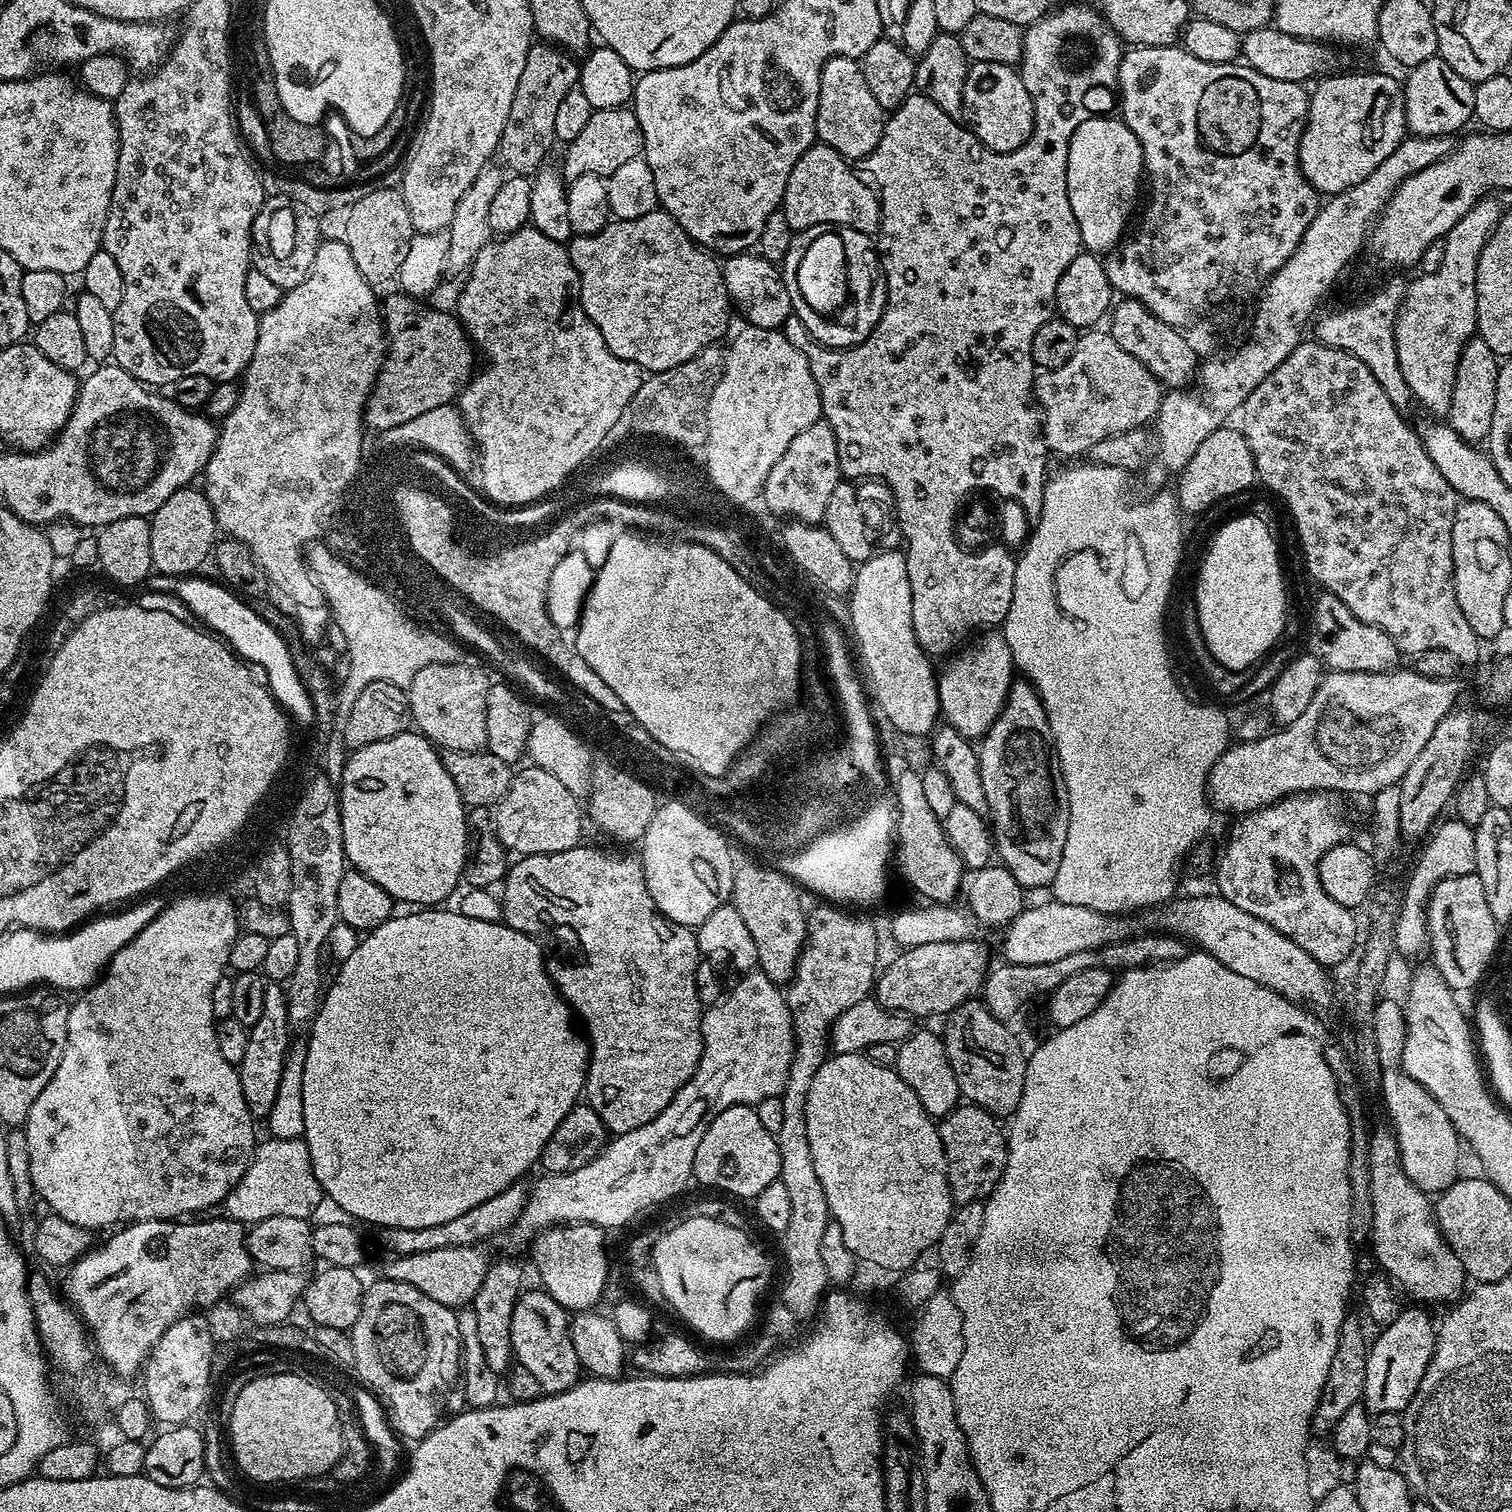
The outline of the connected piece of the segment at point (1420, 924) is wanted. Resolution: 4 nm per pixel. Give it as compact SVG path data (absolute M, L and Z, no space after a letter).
M1455 818L1448 819L1437 823L1427 839L1423 841L1423 844L1425 843L1424 849L1421 850L1420 857L1417 858L1416 865L1413 866L1412 873L1408 876L1408 885L1404 888L1404 897L1398 900L1393 942L1395 951L1399 955L1416 956L1423 948L1425 951L1429 947L1427 907L1428 896L1431 894L1434 885L1451 876L1475 873L1475 827Z

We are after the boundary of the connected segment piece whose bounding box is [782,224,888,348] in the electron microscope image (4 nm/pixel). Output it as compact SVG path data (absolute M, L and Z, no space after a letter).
M825 225L810 226L803 228L800 232L795 233L790 242L790 250L786 250L786 258L782 265L782 275L786 291L792 299L792 311L806 326L806 330L820 344L825 344L827 348L853 348L855 344L860 344L876 329L876 323L880 321L880 315L884 312L884 303L888 301L888 289L884 282L884 274L880 267L880 258L876 250L873 237L862 234L853 228L840 228L839 236L842 240L842 245L845 246L845 262L846 270L848 271L848 296L845 299L843 307L835 314L820 313L818 310L808 308L806 301L802 298L802 294L798 290L798 266L802 260L803 254L806 253L806 248L814 239L818 238L826 231Z

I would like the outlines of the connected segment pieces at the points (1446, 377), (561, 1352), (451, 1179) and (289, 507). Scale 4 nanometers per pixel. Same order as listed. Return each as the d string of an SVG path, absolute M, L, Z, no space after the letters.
M1485 198L1476 203L1466 215L1448 231L1448 235L1444 237L1444 257L1442 258L1442 266L1438 266L1438 270L1426 272L1417 275L1417 280L1413 284L1409 283L1404 289L1404 301L1400 304L1400 309L1396 312L1396 325L1394 326L1394 342L1396 343L1396 353L1398 354L1398 366L1402 370L1402 378L1406 378L1406 386L1410 386L1415 403L1421 404L1428 411L1428 414L1436 414L1432 412L1447 413L1450 406L1450 398L1454 390L1454 374L1456 373L1456 363L1462 354L1464 344L1467 340L1472 339L1476 332L1476 271L1478 270L1478 258L1482 254L1482 246L1487 242L1488 236L1496 228L1496 223L1500 221L1502 204L1496 201L1496 198Z
M524 1290L516 1300L514 1314L510 1323L510 1342L512 1343L512 1355L515 1363L534 1374L545 1393L565 1392L570 1390L581 1379L582 1369L578 1362L578 1354L574 1354L574 1342L570 1342L569 1313L561 1304L554 1302L550 1294L543 1290L529 1292Z
M412 910L409 916L393 915L382 926L373 928L359 941L357 949L350 958L339 961L336 977L332 985L327 985L320 1001L320 1007L316 1010L316 1016L312 1019L310 1031L312 1036L307 1037L308 1049L306 1050L306 1066L302 1074L302 1114L304 1115L303 1140L308 1144L310 1150L310 1162L314 1166L314 1178L318 1178L321 1193L328 1196L348 1216L356 1220L365 1220L368 1224L376 1224L377 1229L381 1228L421 1228L422 1226L439 1226L441 1222L451 1222L466 1210L474 1210L474 1206L486 1202L488 1198L494 1198L494 1194L502 1194L510 1185L523 1181L524 1175L533 1167L537 1167L542 1150L546 1142L550 1142L550 1134L558 1130L558 1122L570 1114L570 1110L581 1099L584 1091L584 1079L588 1077L588 1057L590 1055L589 1045L585 1037L572 1029L573 1017L570 1009L564 1003L564 997L560 995L549 969L544 969L544 956L540 948L535 944L533 937L527 932L519 932L508 927L503 922L478 922L478 918L466 918L459 910L452 912L440 912L444 910Z
M321 239L318 254L314 254L314 262L310 266L310 274L306 274L306 278L298 286L287 289L281 295L280 303L275 304L269 312L260 316L254 358L250 358L248 368L242 377L238 406L234 406L234 410L230 410L230 414L225 416L219 425L216 449L212 452L212 456L208 459L208 465L202 473L202 481L204 480L202 491L214 510L217 529L225 537L242 542L248 555L260 565L261 573L268 577L269 585L275 591L277 588L282 595L288 596L289 602L296 607L294 616L298 621L300 639L304 642L316 639L319 641L323 637L324 628L330 621L329 606L324 599L322 590L313 580L309 571L305 561L305 551L309 544L321 539L330 509L349 491L356 473L361 470L360 447L366 435L364 405L368 403L368 395L372 393L372 385L376 383L376 375L380 373L380 367L384 365L386 333L382 304L378 296L376 300L376 292L377 289L362 278L362 270L358 270L358 265L354 263L354 258L343 239Z

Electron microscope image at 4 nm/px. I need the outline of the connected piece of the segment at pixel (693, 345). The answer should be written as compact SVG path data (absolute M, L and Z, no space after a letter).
M655 210L633 220L613 219L600 232L594 233L592 236L573 235L568 240L566 247L572 259L574 270L580 279L580 305L582 306L582 310L590 318L590 322L594 322L594 326L598 326L602 338L606 342L606 346L618 358L634 362L648 374L665 372L674 366L682 366L682 362L694 358L694 354L698 354L701 348L713 347L713 345L720 342L720 339L723 338L724 331L728 328L730 301L721 272L721 261L711 251L697 246L686 234L686 230L682 230L682 226L678 226L678 222L670 213L663 210Z

